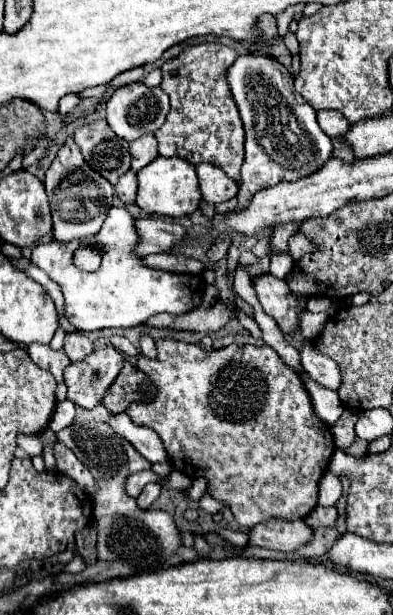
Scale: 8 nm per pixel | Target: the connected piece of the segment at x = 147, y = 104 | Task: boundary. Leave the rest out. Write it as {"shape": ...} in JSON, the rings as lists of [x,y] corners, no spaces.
{"shape":[[[131,83],[117,89],[107,101],[107,123],[109,127],[127,141],[135,141],[147,133],[155,133],[167,119],[169,97],[161,87],[147,87],[145,83]]]}

